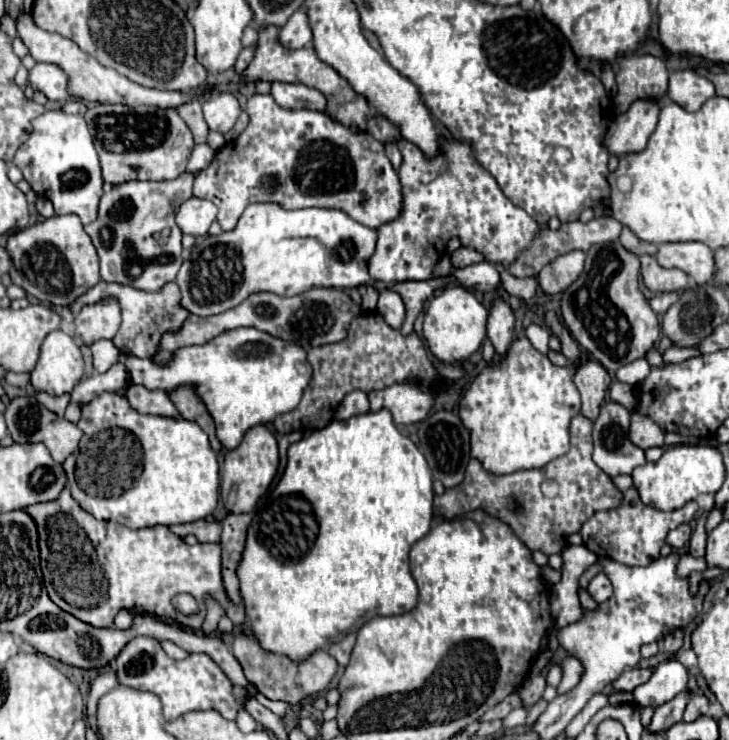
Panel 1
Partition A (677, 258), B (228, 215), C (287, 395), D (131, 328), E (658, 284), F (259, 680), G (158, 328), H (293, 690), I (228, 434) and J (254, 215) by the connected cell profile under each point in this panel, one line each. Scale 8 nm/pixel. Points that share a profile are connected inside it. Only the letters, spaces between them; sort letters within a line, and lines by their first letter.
A
B
C I
D G
E
F H
J

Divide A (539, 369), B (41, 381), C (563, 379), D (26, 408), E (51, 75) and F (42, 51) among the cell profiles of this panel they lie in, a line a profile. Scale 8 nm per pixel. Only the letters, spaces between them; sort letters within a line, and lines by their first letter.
A C
B
D
E
F

